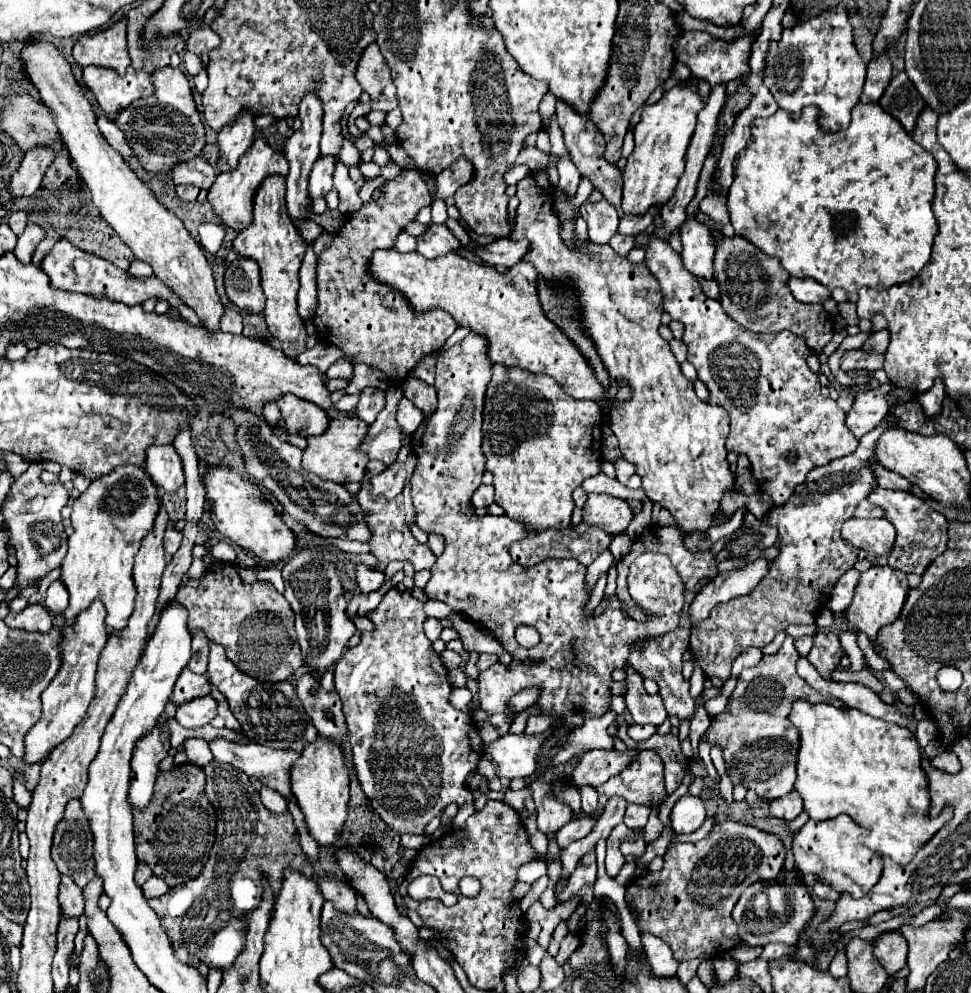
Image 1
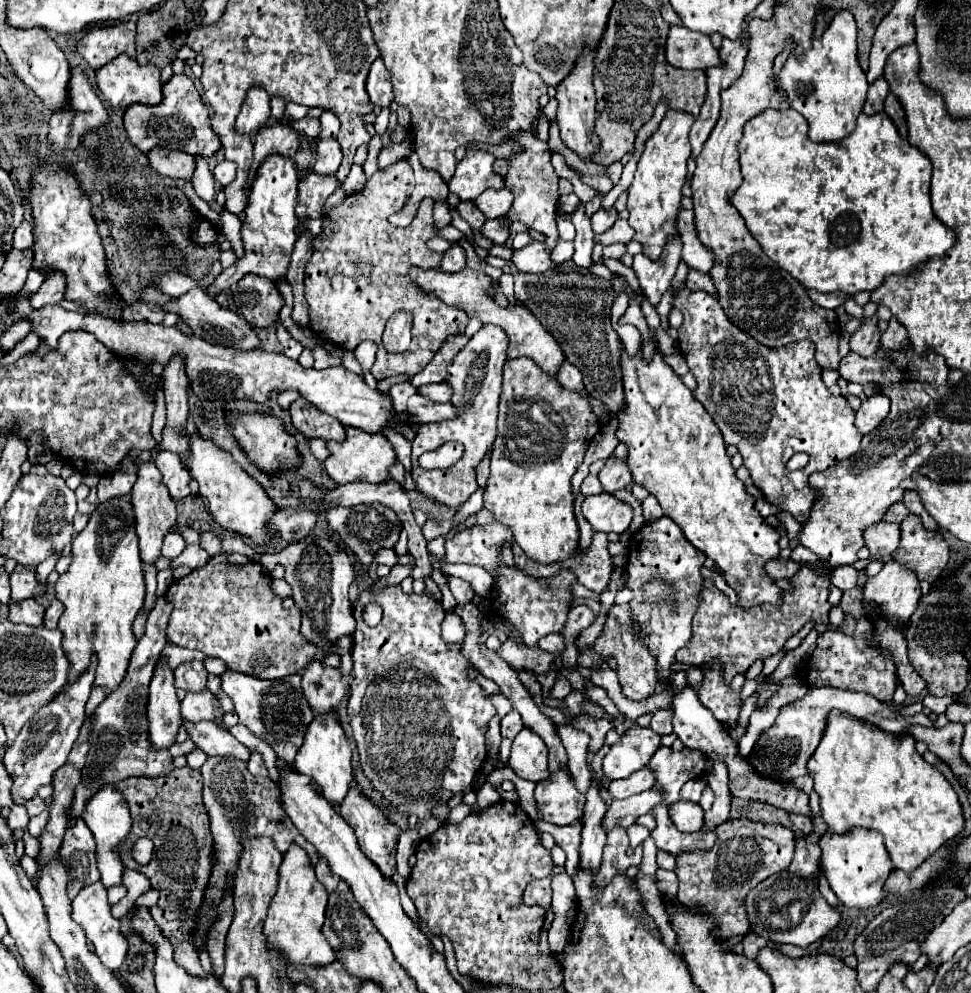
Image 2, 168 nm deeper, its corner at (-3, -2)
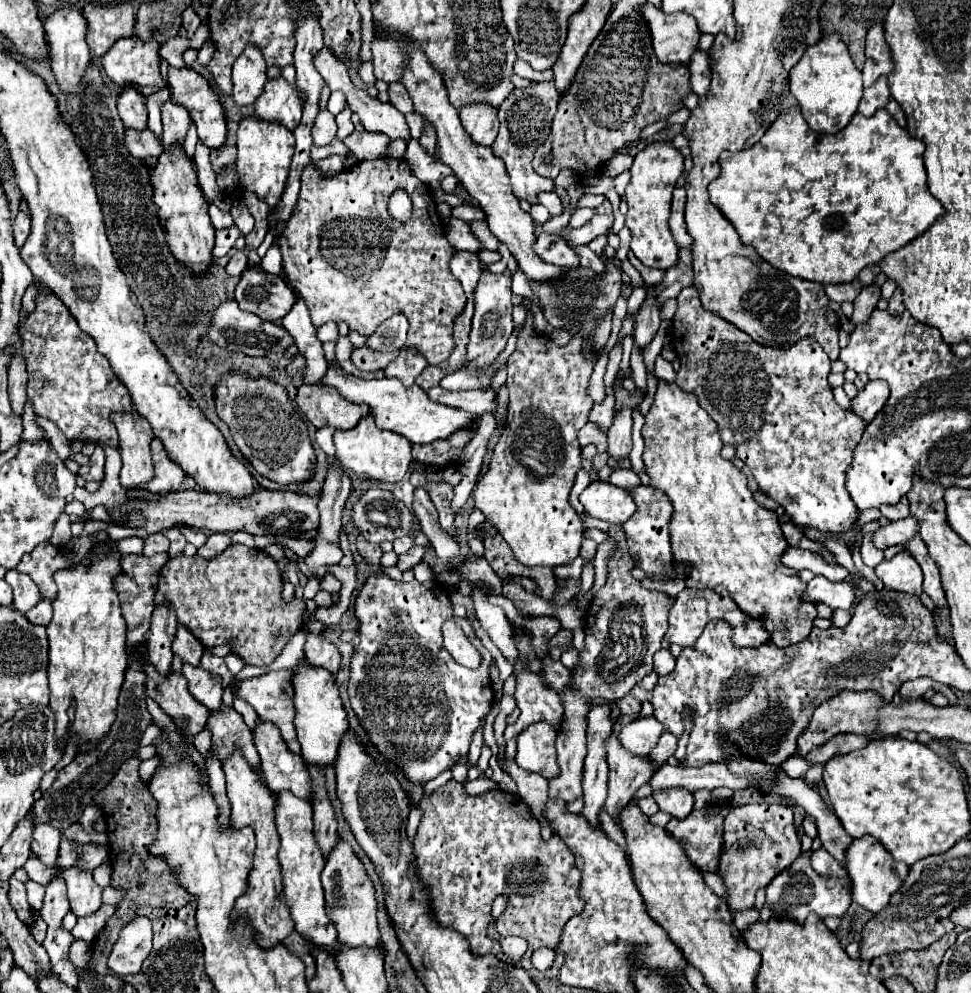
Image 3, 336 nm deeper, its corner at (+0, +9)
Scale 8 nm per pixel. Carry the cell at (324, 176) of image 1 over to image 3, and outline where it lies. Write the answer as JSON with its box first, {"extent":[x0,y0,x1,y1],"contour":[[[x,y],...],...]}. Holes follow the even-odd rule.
{"extent":[312,109,336,147],"contour":[[[320,109],[314,127],[312,127],[312,139],[316,147],[326,147],[336,139],[336,121],[334,115],[326,109]]]}

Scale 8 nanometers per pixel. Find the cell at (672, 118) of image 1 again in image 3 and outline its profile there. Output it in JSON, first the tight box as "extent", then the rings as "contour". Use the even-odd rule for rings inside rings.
{"extent":[626,139,684,269],"contour":[[[672,139],[652,141],[646,145],[636,157],[630,167],[630,183],[626,187],[626,227],[632,231],[632,251],[634,255],[648,267],[668,269],[678,261],[678,247],[670,235],[668,219],[670,219],[670,201],[672,191],[676,187],[678,177],[684,171],[684,157],[672,145]]]}

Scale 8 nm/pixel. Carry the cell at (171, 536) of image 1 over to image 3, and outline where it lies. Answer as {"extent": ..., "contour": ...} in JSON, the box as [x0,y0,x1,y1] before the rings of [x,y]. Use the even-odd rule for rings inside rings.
{"extent":[144,533,170,555],"contour":[[[154,533],[146,539],[146,545],[144,545],[144,555],[154,555],[154,553],[162,553],[162,551],[168,551],[170,547],[170,541],[162,535],[162,533]]]}

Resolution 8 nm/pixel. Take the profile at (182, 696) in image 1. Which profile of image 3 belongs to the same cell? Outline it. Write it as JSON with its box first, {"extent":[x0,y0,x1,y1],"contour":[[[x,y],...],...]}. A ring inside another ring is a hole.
{"extent":[172,627,204,667],"contour":[[[180,627],[176,633],[176,641],[172,643],[172,653],[178,655],[184,663],[198,667],[200,657],[204,653],[204,645],[200,645],[198,639],[194,639],[194,635],[190,635],[190,631],[186,631],[186,627]]]}

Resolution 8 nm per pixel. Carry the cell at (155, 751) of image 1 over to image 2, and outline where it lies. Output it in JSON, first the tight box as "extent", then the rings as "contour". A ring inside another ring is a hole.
{"extent":[147,666,181,748],"contour":[[[157,666],[149,704],[147,704],[147,718],[149,718],[149,738],[155,748],[169,748],[175,742],[177,730],[181,726],[181,712],[179,700],[173,686],[173,670],[165,670],[165,666]]]}

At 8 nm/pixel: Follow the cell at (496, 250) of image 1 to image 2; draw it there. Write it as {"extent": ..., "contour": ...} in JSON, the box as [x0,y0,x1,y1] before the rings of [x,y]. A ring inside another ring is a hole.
{"extent":[513,242,555,272],"contour":[[[533,242],[513,252],[513,264],[523,272],[545,272],[555,266],[555,262],[551,260],[551,252],[541,242]]]}

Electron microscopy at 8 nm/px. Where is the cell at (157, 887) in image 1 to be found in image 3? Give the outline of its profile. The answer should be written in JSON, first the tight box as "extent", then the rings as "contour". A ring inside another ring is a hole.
{"extent":[102,885,126,903],"contour":[[[108,885],[106,889],[104,889],[104,893],[102,893],[102,897],[104,897],[104,903],[118,903],[118,901],[122,901],[124,899],[124,895],[126,895],[126,889],[116,889],[116,887],[112,887],[112,885]]]}

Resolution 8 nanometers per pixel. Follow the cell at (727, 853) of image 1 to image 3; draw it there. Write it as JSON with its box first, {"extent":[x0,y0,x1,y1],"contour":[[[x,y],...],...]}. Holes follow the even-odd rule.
{"extent":[716,803,800,913],"contour":[[[784,803],[772,805],[740,805],[732,807],[724,819],[722,853],[716,875],[724,881],[728,891],[728,909],[738,913],[754,907],[756,891],[766,887],[772,877],[788,867],[800,853],[800,839],[794,829],[792,807]]]}

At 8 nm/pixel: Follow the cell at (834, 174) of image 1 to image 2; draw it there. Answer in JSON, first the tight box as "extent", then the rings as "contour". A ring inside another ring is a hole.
{"extent":[731,110,955,294],"contour":[[[765,110],[763,114],[755,116],[749,120],[743,128],[743,138],[737,144],[739,150],[739,164],[741,164],[741,174],[743,174],[743,184],[733,192],[731,204],[737,208],[737,212],[743,216],[747,230],[751,236],[761,244],[763,252],[777,262],[783,270],[787,270],[795,280],[799,280],[805,288],[817,290],[817,292],[845,292],[845,294],[855,294],[861,290],[875,290],[877,286],[883,284],[883,280],[891,274],[911,274],[915,268],[923,266],[935,256],[943,256],[953,244],[955,244],[955,230],[945,226],[931,210],[931,198],[929,198],[929,182],[931,182],[931,162],[925,154],[921,154],[915,146],[909,146],[907,140],[903,140],[889,120],[885,112],[879,112],[875,116],[861,114],[857,118],[857,128],[853,134],[839,142],[829,142],[829,144],[817,144],[809,140],[807,136],[807,122],[801,114],[795,110]]]}

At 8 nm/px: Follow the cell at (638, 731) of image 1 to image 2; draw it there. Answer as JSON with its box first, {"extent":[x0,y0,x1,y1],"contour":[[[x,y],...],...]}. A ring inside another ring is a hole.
{"extent":[603,728,661,780],"contour":[[[629,728],[625,734],[611,746],[609,754],[603,758],[603,772],[609,780],[627,778],[633,772],[649,764],[649,758],[661,746],[661,736],[651,728]]]}

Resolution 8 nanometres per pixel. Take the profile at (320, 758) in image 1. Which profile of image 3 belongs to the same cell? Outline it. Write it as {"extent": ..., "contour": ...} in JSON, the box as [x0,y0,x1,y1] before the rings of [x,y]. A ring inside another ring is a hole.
{"extent":[294,663,348,767],"contour":[[[304,663],[304,667],[296,669],[294,675],[294,707],[296,707],[294,727],[298,733],[298,741],[302,745],[302,759],[308,765],[316,765],[316,767],[334,765],[338,757],[340,741],[348,731],[346,711],[342,707],[334,677],[328,671],[312,669]]]}

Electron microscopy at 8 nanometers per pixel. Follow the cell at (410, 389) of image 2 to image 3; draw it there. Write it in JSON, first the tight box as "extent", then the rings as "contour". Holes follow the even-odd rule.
{"extent":[384,355,426,387],"contour":[[[400,355],[398,359],[394,359],[394,363],[390,363],[384,373],[386,377],[396,377],[402,381],[404,387],[414,385],[416,375],[426,367],[426,359],[422,359],[422,355]]]}

